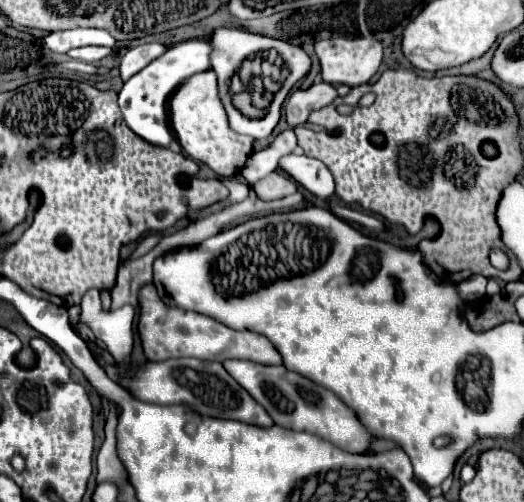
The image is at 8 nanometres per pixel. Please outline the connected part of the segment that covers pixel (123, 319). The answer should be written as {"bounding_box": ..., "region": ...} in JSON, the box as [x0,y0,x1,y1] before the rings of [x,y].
{"bounding_box":[79,289,135,364],"region":[[[91,289],[81,300],[79,322],[89,326],[97,340],[105,342],[117,364],[131,358],[133,352],[133,314],[135,308],[125,304],[117,310],[101,308],[100,291]]]}

